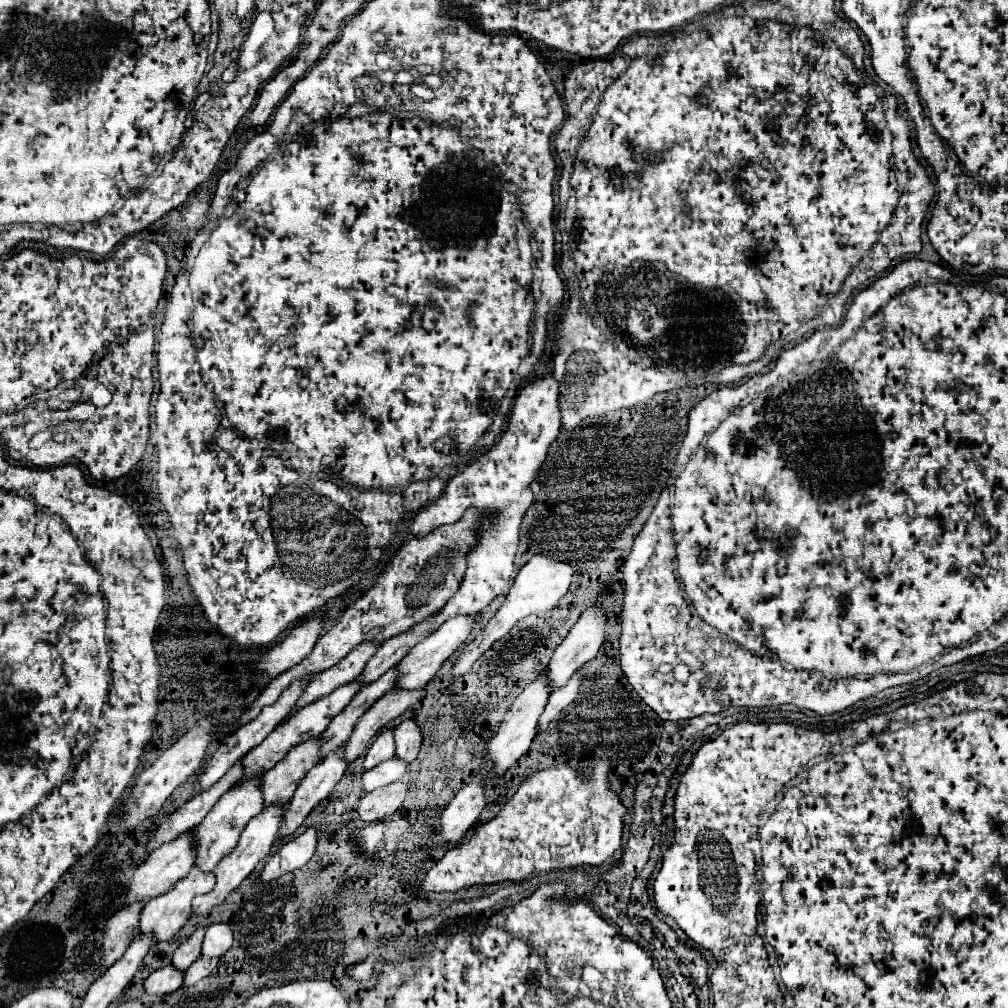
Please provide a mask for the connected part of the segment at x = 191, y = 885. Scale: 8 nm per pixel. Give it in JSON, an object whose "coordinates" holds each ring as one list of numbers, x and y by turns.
{"coordinates":[[194,866,186,878,182,878,180,882,176,882,176,886,172,890,168,890,168,894,162,894,160,898,152,898,146,902,144,912,140,916,140,932,142,934,156,932,156,938,160,942,170,940,192,916,192,898,196,898,200,894,208,894,208,890,212,890,214,884,216,884,216,878,212,878,212,872,202,872,198,866]]}

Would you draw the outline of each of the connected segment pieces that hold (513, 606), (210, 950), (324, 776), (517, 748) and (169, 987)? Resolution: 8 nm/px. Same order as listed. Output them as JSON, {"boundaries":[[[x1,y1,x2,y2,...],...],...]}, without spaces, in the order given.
{"boundaries":[[[534,556,530,558,524,568,518,572,518,576,514,578,514,584,504,600,504,604,500,606,500,610,496,612,496,616,488,622,488,626,470,642,466,644,464,652,458,656,458,664,454,666,454,676,464,676,472,664,496,642,500,640,504,634,508,634,508,630,522,618,530,616,530,614,542,614,546,610,552,610,558,600,568,592,572,584,572,568,566,562,560,562,556,558,548,558,548,556]],[[212,924,206,928,202,942,202,958,218,958,232,946,232,930,226,924]],[[340,746,340,750,328,754,326,760,322,760,302,778,284,814,284,826,280,830,278,840,294,834,302,826,304,818,312,812,312,808,320,800,324,800,332,792,332,788,340,782,346,768,348,768,348,760,344,758,344,746]],[[538,674,538,678,534,682,530,682,516,696,516,700,512,702,510,710,506,712,506,716,504,716,504,720,500,724,500,730,488,742,486,752,484,752,484,756,492,762,492,770,496,772,496,776,502,776,508,770,508,766,512,766,522,754,528,752,528,748,530,748,530,744,532,744,532,740,536,736,538,720,540,720,540,716,542,716,542,712,546,708,546,702,548,702,550,694,552,694,552,690,548,690,548,682,544,682,544,678,540,678,540,674]],[[164,966,160,970,154,970,146,980,144,980,144,990,148,994,164,996,172,994,182,986,182,972,176,970,174,966]]]}

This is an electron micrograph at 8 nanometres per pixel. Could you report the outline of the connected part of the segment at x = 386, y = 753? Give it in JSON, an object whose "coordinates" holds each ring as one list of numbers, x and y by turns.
{"coordinates":[[388,728,382,734,376,736,376,740,372,742,372,746,368,748,366,756,364,756,364,770,374,768,376,764,392,758,396,754,396,746,394,746,394,730]]}

